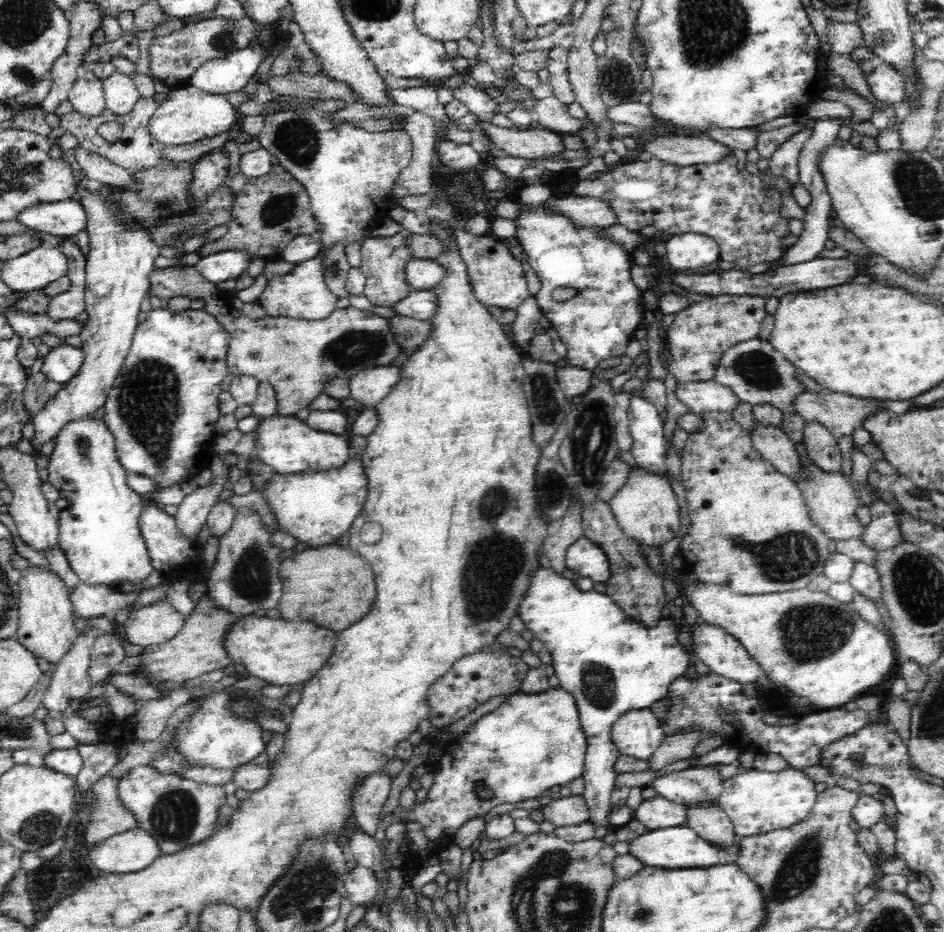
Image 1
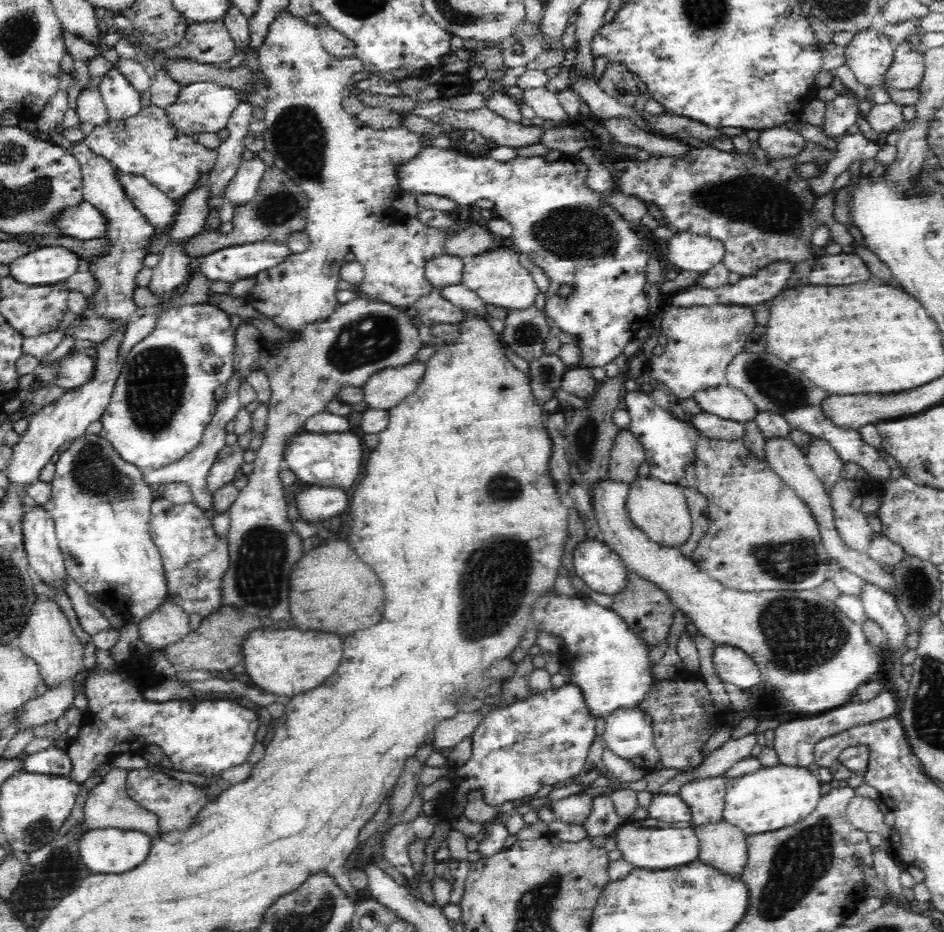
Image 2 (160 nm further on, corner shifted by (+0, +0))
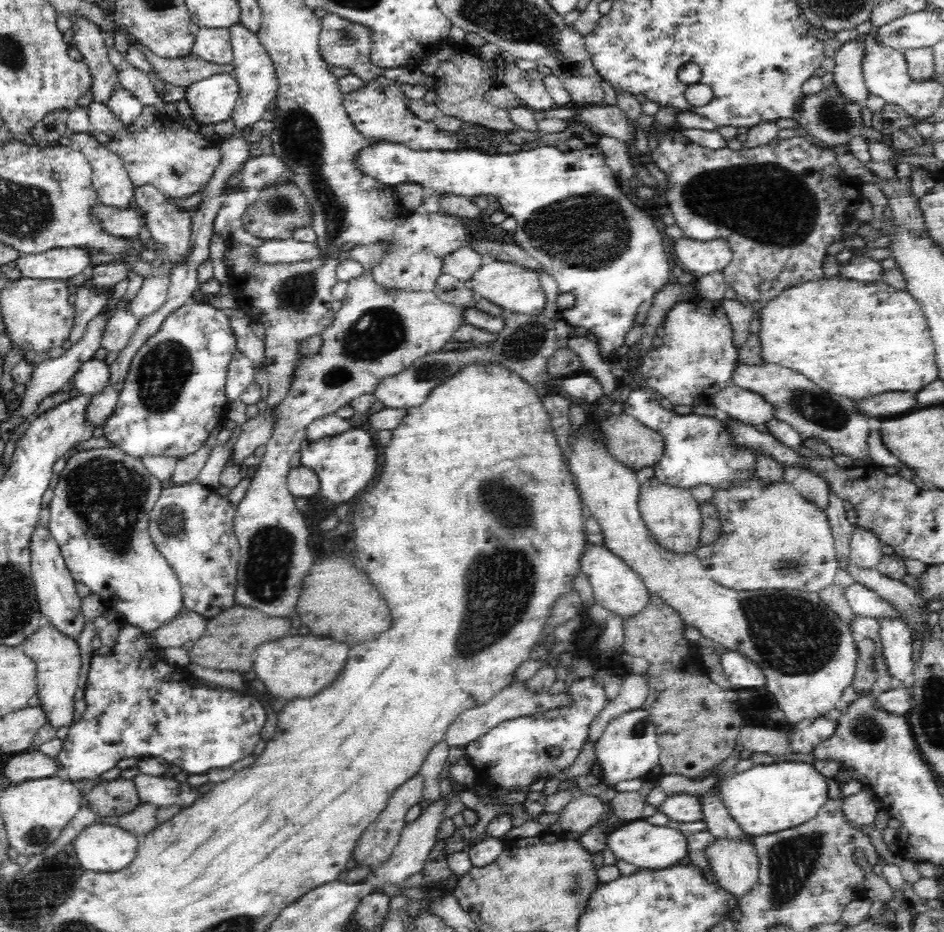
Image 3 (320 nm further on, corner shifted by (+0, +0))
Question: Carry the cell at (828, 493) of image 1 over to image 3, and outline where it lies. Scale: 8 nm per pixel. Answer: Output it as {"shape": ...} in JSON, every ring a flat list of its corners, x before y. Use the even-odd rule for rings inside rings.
{"shape":[[854,524,849,538,849,558,856,565,876,567,883,555,882,546,883,543,880,542,878,534]]}

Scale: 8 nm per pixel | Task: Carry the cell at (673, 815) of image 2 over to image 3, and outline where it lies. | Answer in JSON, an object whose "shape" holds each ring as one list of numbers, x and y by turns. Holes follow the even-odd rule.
{"shape":[[674,794,657,807,658,812,670,821,694,823,702,820,702,809,698,796,690,794]]}

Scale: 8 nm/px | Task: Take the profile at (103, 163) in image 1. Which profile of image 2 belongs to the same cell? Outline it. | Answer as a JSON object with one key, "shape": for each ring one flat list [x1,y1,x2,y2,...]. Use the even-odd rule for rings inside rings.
{"shape":[[116,169,115,179,123,187,134,206,156,227,156,230,171,227,177,213,175,199,166,196,144,176]]}

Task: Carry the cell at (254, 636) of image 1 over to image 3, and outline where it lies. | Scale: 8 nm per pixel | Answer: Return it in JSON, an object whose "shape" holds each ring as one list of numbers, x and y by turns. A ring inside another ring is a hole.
{"shape":[[284,636,284,638,268,639,258,643,255,648,251,670,256,672,256,678,268,688,270,699,285,698,292,700,295,698,306,698,313,694,318,694,324,687,330,686,340,670,344,668,348,654,348,646,344,642,336,642,332,638,320,638,320,636]]}

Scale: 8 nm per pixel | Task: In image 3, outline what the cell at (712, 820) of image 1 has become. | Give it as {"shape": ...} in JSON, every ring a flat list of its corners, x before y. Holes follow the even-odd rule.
{"shape":[[746,837,733,840,733,838,716,838,702,850,706,863,712,869,717,882,730,893,740,898,758,880,760,861,754,846]]}

